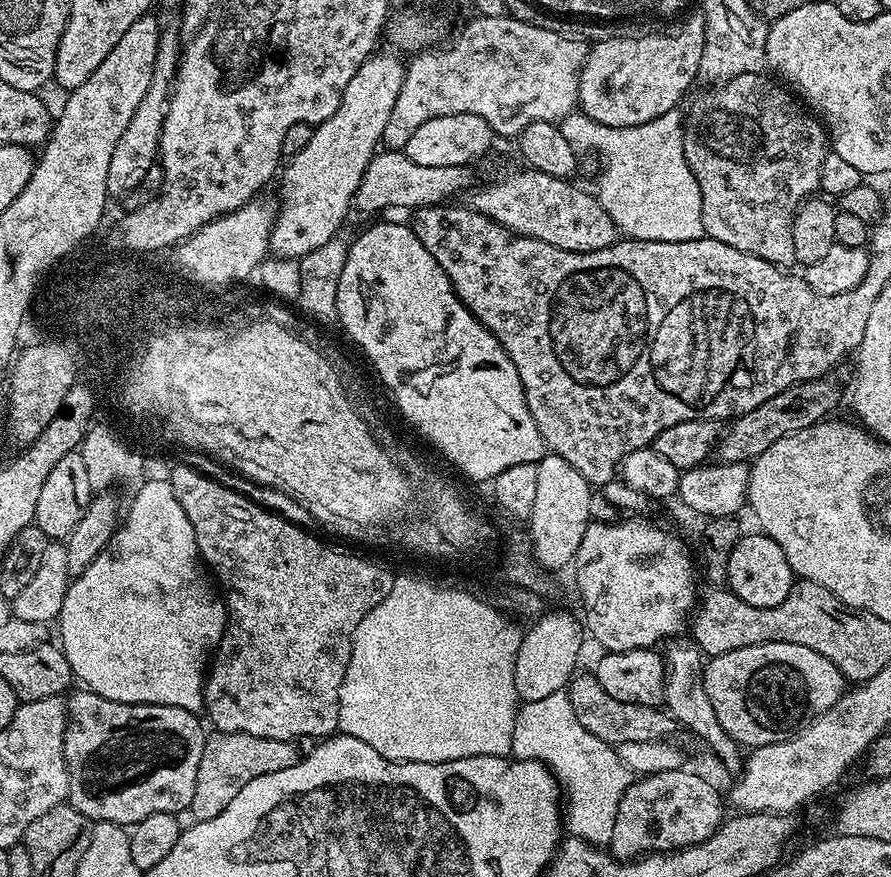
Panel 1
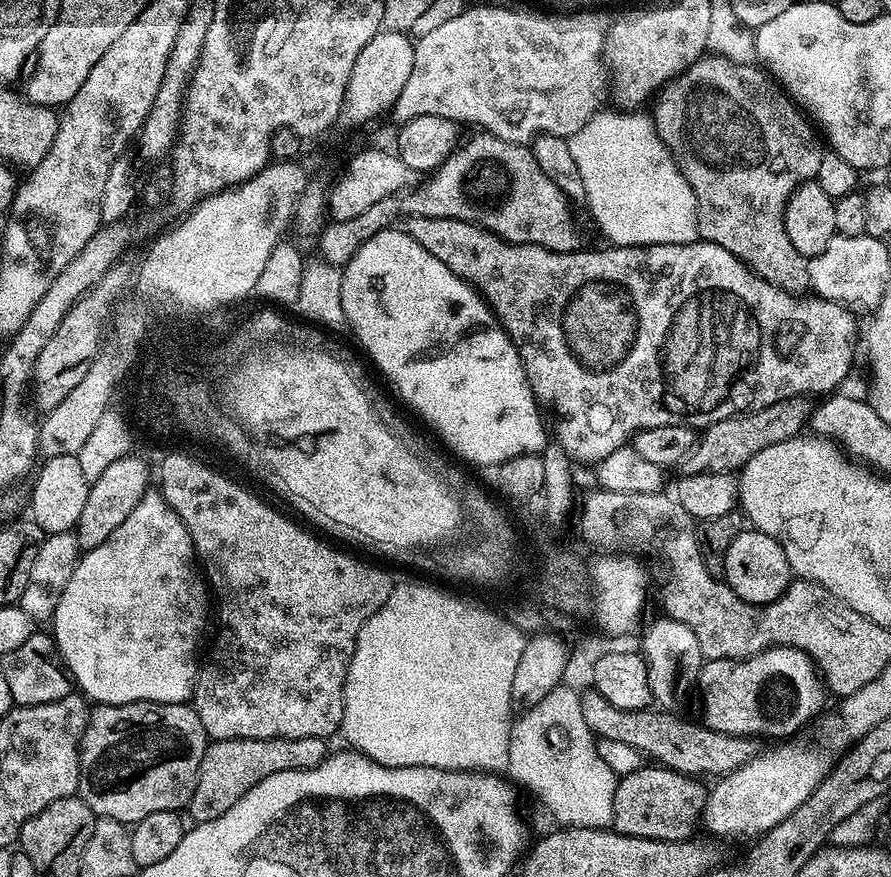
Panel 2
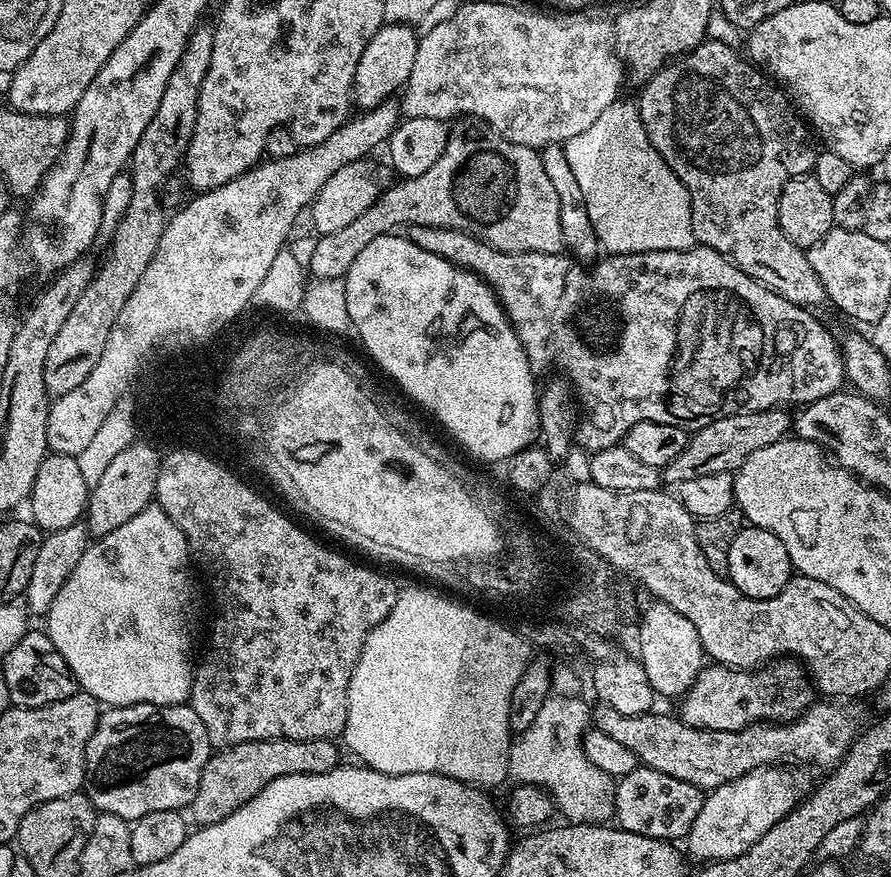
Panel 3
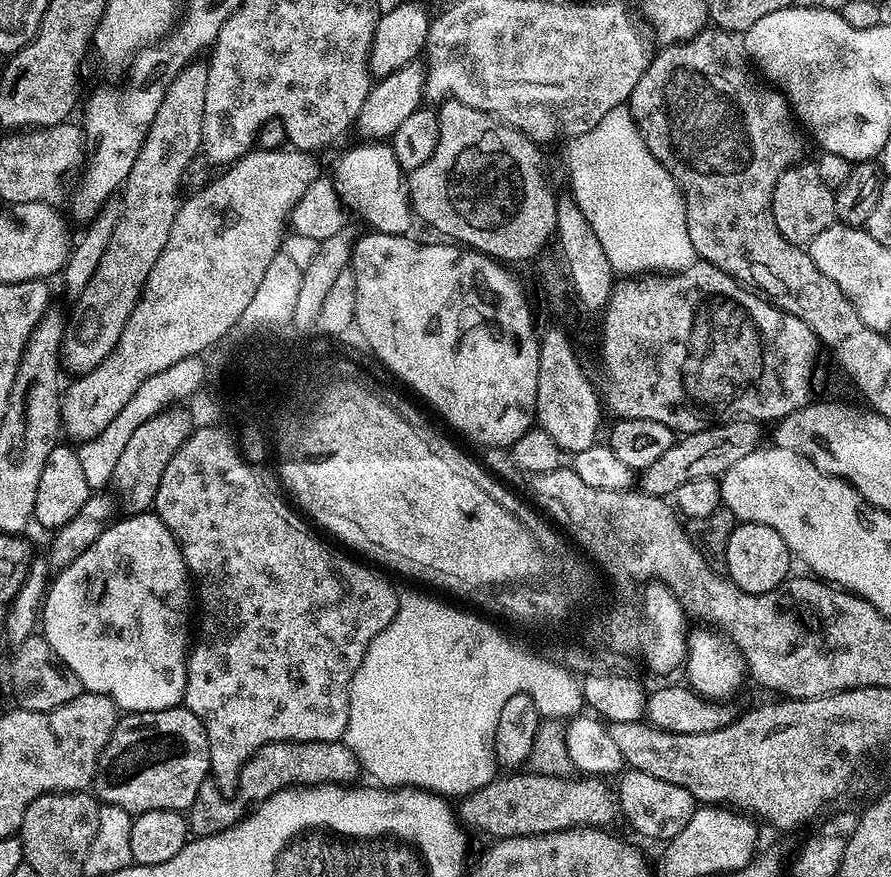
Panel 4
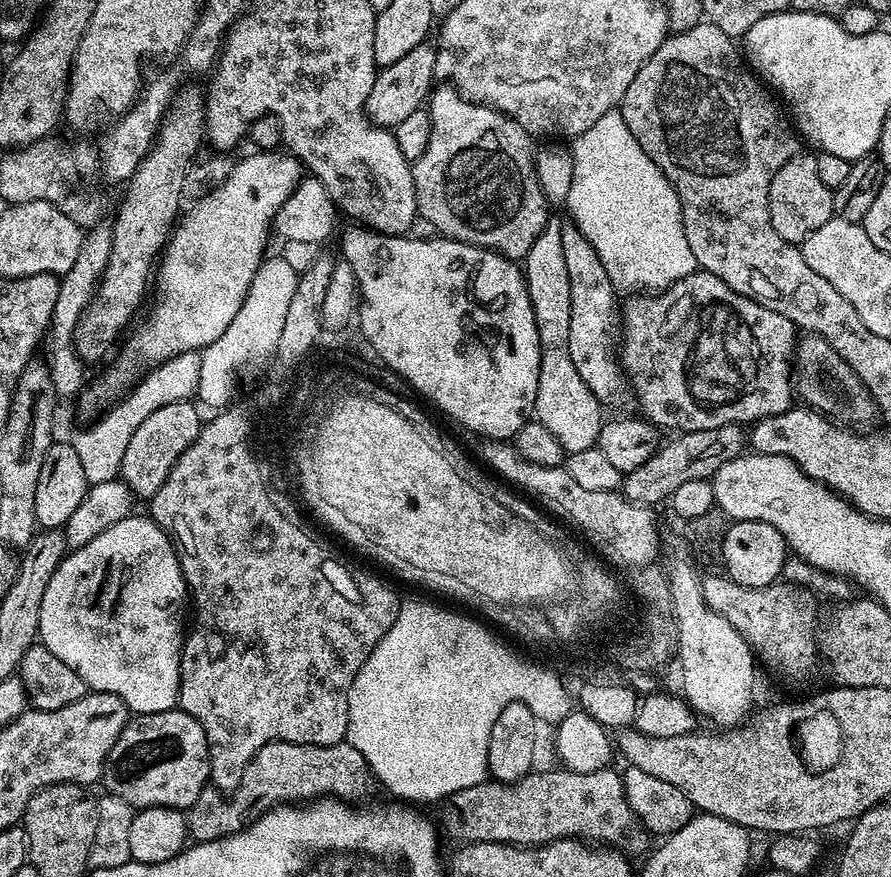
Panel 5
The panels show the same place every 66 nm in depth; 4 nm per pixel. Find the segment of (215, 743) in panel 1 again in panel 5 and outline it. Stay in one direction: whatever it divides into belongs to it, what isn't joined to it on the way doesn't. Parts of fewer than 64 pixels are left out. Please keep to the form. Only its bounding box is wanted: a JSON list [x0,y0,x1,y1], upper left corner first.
[188,742,378,841]

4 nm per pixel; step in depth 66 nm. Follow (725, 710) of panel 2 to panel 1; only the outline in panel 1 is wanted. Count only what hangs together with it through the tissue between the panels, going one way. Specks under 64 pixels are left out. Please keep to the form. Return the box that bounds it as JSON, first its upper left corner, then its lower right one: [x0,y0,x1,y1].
[703,642,846,750]

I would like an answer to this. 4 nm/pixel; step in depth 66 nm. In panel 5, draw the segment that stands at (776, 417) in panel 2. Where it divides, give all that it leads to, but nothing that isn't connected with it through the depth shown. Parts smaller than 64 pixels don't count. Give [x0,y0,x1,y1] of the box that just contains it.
[622,424,746,506]

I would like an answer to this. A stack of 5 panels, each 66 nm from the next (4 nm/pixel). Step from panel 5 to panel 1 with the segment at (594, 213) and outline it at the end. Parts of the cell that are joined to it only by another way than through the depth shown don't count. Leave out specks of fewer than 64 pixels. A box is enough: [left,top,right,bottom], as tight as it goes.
[558,110,704,242]

